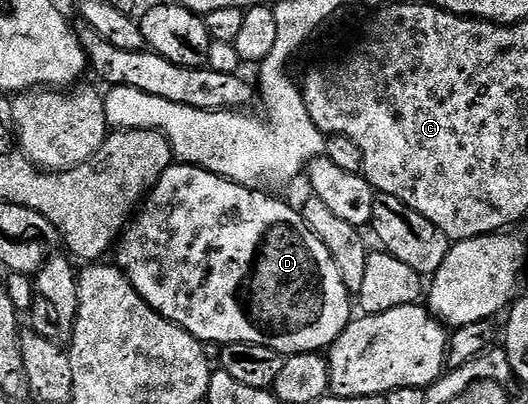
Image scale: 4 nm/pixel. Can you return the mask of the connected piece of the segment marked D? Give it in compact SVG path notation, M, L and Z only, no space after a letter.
M171 164L166 167L153 190L146 195L136 217L122 231L116 243L116 255L118 254L116 265L130 279L132 288L140 292L140 296L153 310L160 312L172 324L187 330L193 338L203 344L218 342L219 347L233 342L264 344L264 348L272 348L284 356L325 351L345 332L347 324L352 320L352 313L350 314L352 295L344 280L340 280L340 268L336 268L328 248L324 248L322 241L308 228L301 213L295 207L293 210L288 203L281 202L278 198L269 198L266 194L269 193L258 188L242 186L238 182L230 182L198 166Z

